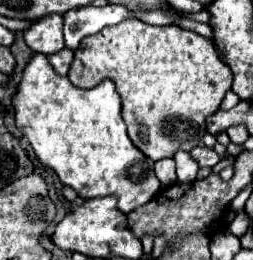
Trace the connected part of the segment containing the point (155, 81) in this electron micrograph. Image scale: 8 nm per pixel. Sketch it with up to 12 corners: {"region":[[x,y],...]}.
{"region":[[124,20],[68,78],[112,80],[132,144],[190,152],[232,86],[208,38]]}

